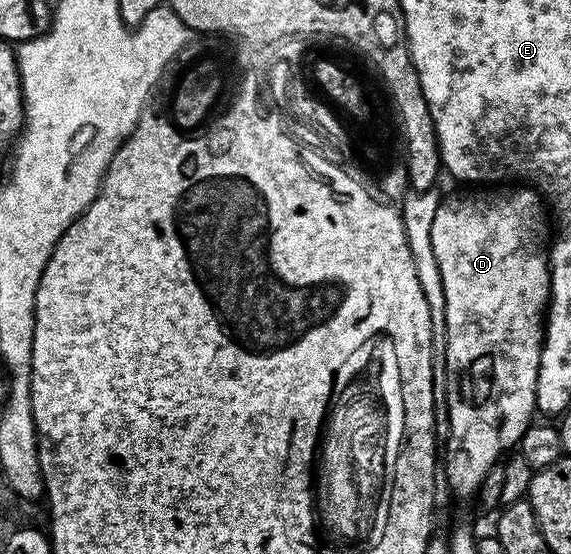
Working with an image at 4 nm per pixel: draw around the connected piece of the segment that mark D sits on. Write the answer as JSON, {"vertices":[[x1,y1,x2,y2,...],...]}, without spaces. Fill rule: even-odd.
{"vertices":[[490,187,485,191,474,191,471,197,445,197,439,200,436,207,436,219,432,223,432,251,436,254,436,263,440,267,440,279,444,283,444,311,446,312,446,390,448,391,448,435,444,439,446,445,446,465,444,465,444,472,448,475,448,487,451,494,455,498,470,497,472,498,479,492,479,489,485,483,485,476,488,471,492,471,494,465,499,464,501,453,509,454,510,448,517,446,521,442,522,436,526,428,532,424,536,417,536,375,540,367,540,355,542,354,542,338,544,336,544,318,548,313,548,306,550,304,550,250,548,248,552,240,552,225,548,220,548,209,544,204,544,198,541,193,529,187]]}

